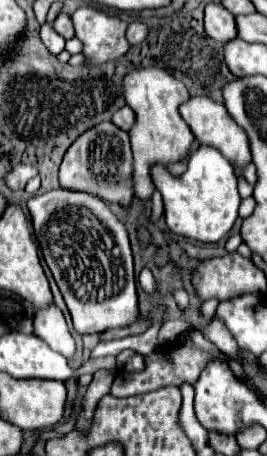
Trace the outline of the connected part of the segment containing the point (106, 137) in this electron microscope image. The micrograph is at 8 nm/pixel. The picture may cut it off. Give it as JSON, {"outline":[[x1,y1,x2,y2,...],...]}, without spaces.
{"outline":[[102,122,88,130,70,146,66,158,60,166,60,188,64,190,78,190,96,194,102,200,118,202,124,208,132,204,134,186,132,186,132,150,128,132,118,130,112,122]]}

